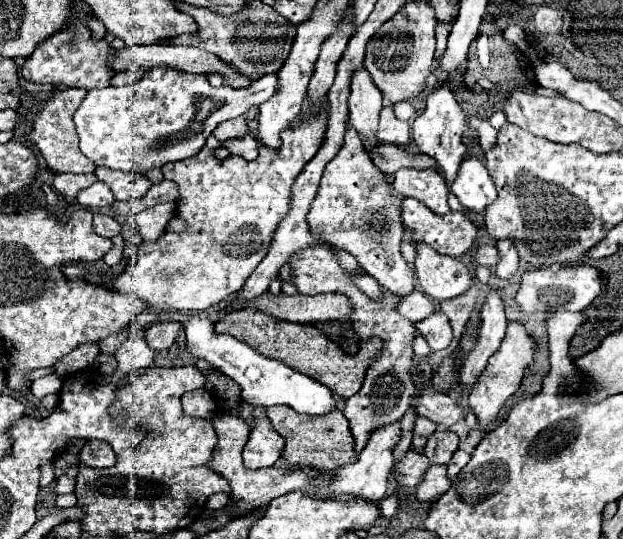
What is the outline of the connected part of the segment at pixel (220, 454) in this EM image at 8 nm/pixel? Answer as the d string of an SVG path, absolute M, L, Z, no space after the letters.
M223 413L223 415L217 415L217 417L213 419L213 425L215 425L215 431L217 431L219 441L217 441L215 449L213 449L213 457L211 457L211 461L207 463L207 467L211 467L215 473L219 473L221 477L225 477L225 479L229 481L231 501L229 501L223 509L229 511L231 519L267 507L267 505L269 505L275 497L279 497L279 495L285 495L285 493L289 493L289 491L303 489L313 477L319 475L315 469L291 471L291 469L275 469L275 467L269 467L269 469L249 471L249 469L243 465L243 459L241 459L241 451L243 451L243 447L245 447L245 439L249 437L249 427L247 427L247 423L245 423L241 417L237 417L237 415Z

